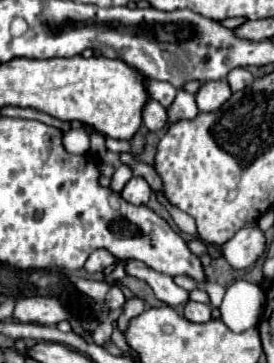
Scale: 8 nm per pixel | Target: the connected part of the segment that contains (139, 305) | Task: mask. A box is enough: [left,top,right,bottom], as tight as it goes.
[117,299,145,333]

